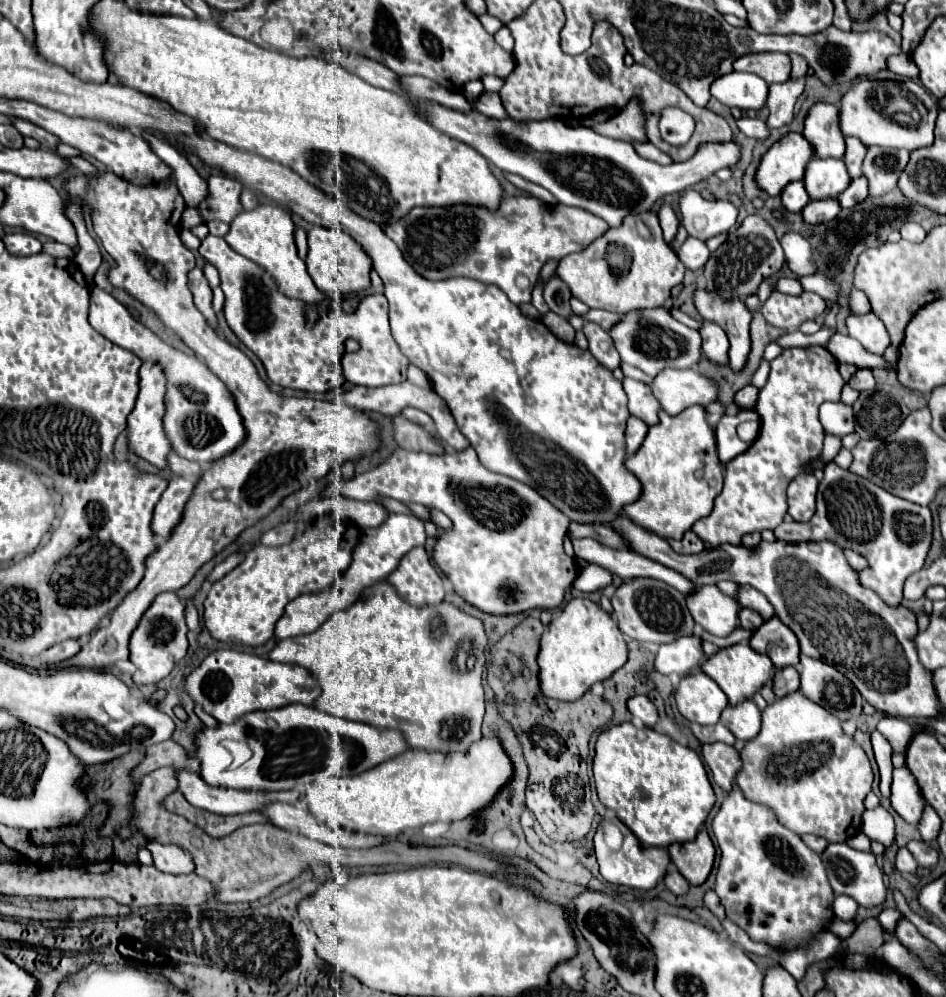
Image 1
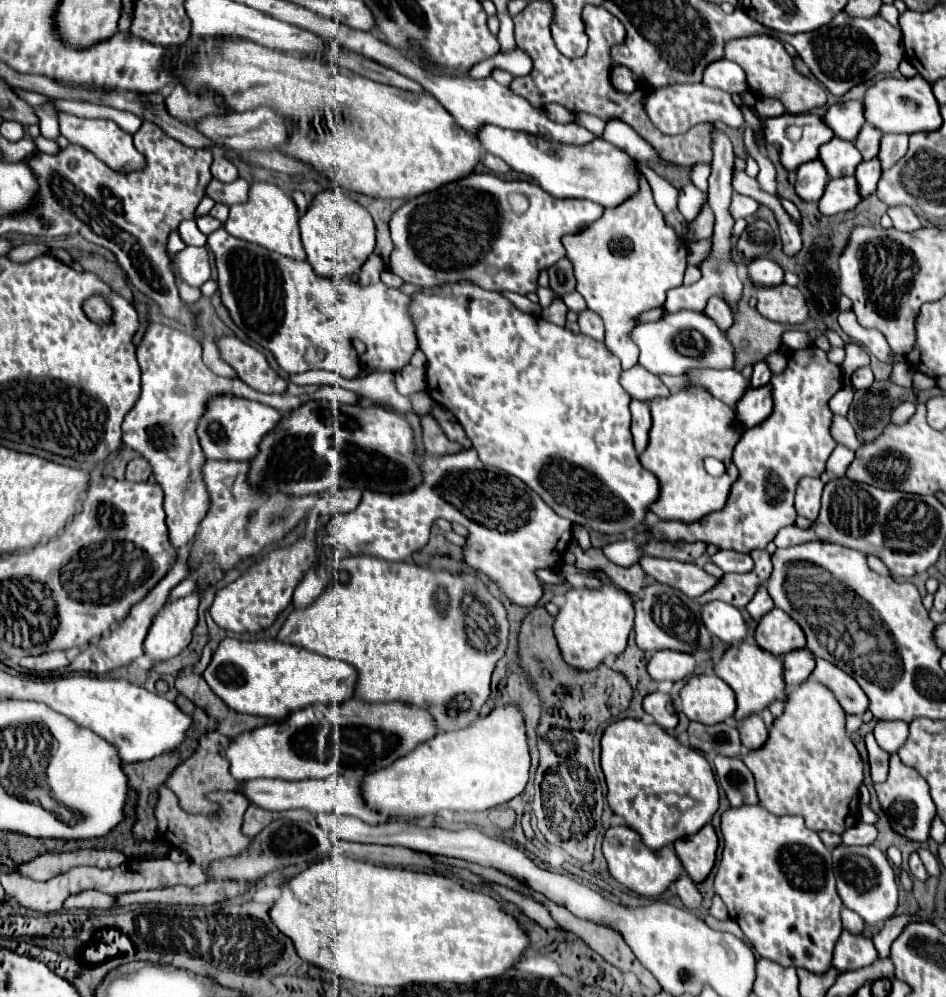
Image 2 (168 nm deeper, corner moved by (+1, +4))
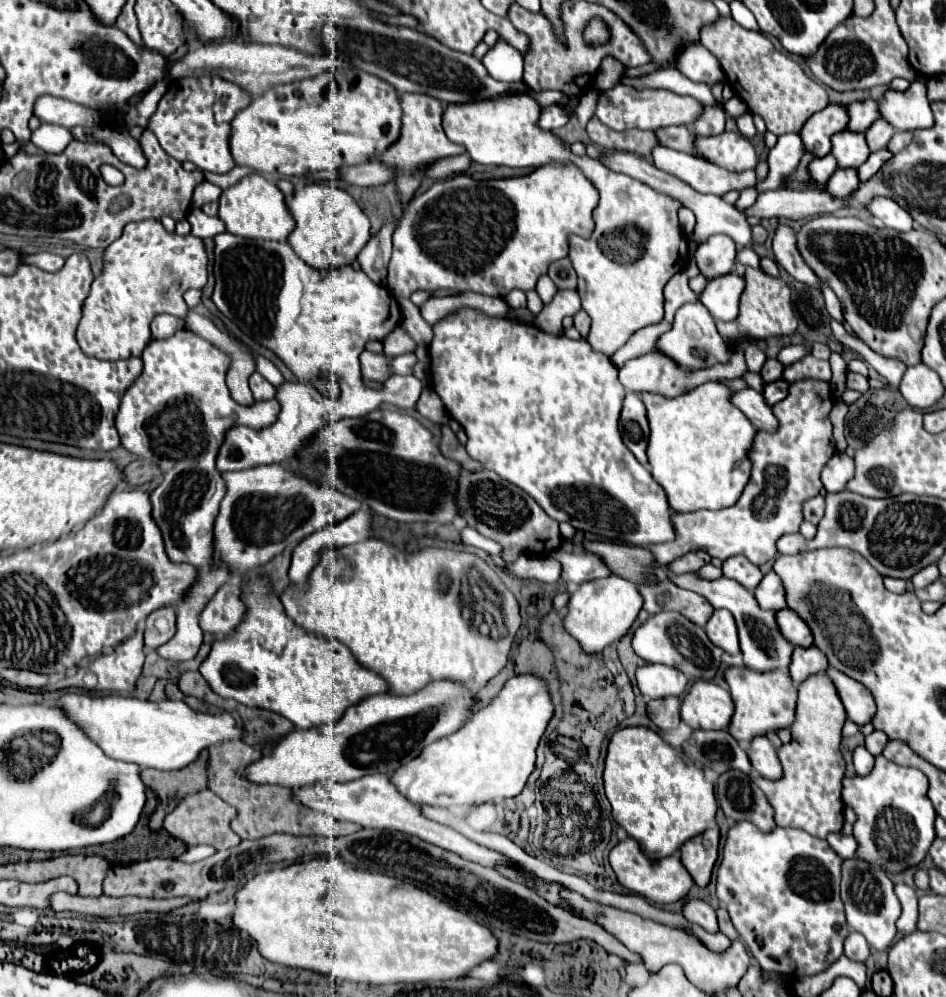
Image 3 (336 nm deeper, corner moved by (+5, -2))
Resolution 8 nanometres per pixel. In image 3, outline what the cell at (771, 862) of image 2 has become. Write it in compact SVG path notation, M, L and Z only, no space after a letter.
M739 821L735 823L729 833L727 833L727 841L723 847L723 861L719 865L717 871L717 897L719 901L727 907L731 921L735 925L735 929L739 931L741 939L745 941L747 949L751 951L751 955L759 961L763 971L779 971L779 973L791 973L793 977L803 977L803 975L817 975L821 971L825 971L831 963L835 963L841 955L843 955L843 941L849 935L847 929L847 921L845 921L845 913L843 913L843 901L839 897L839 883L841 883L841 863L843 859L839 859L839 855L829 847L827 841L823 839L815 839L809 833L801 831L801 829L783 829L777 827L771 833L763 833L759 829L755 829L755 825L751 825L749 821Z

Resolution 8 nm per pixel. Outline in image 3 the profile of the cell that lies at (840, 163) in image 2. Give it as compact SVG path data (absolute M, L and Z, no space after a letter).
M843 129L843 131L835 133L835 137L831 141L833 141L831 153L835 153L839 167L855 167L857 169L863 161L867 161L869 153L871 153L863 131Z

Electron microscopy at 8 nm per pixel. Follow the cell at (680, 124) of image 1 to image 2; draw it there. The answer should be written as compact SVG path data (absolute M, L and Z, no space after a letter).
M703 83L699 85L675 85L675 87L659 87L653 89L651 95L645 99L645 111L651 119L651 123L663 131L665 135L683 135L687 133L691 127L711 121L711 123L725 123L729 127L743 127L745 119L743 119L743 111L731 101L731 95L717 91L713 87L707 87Z

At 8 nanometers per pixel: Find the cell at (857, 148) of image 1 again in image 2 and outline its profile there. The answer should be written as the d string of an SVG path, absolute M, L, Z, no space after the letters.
M867 123L861 127L857 139L855 139L855 147L861 151L863 155L863 161L871 161L877 151L879 151L879 141L881 141L881 135L879 131L875 131L873 127L867 127Z

